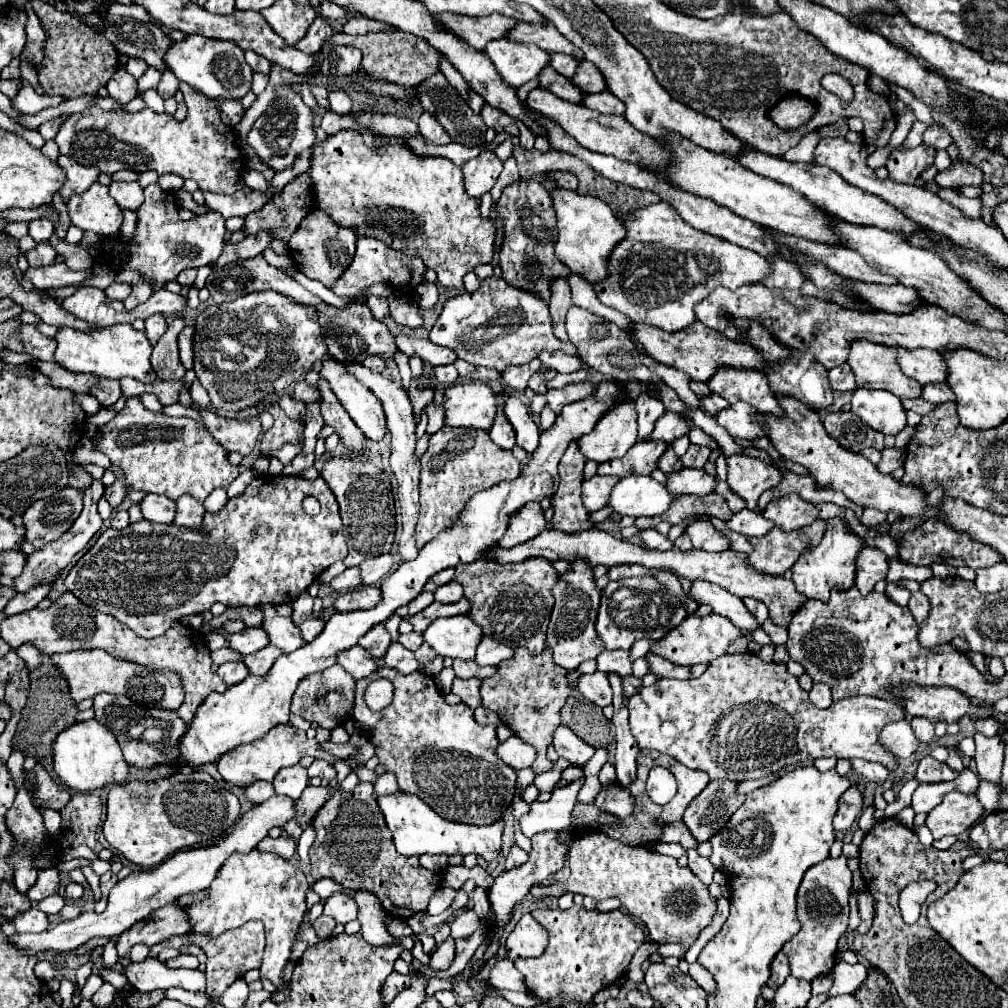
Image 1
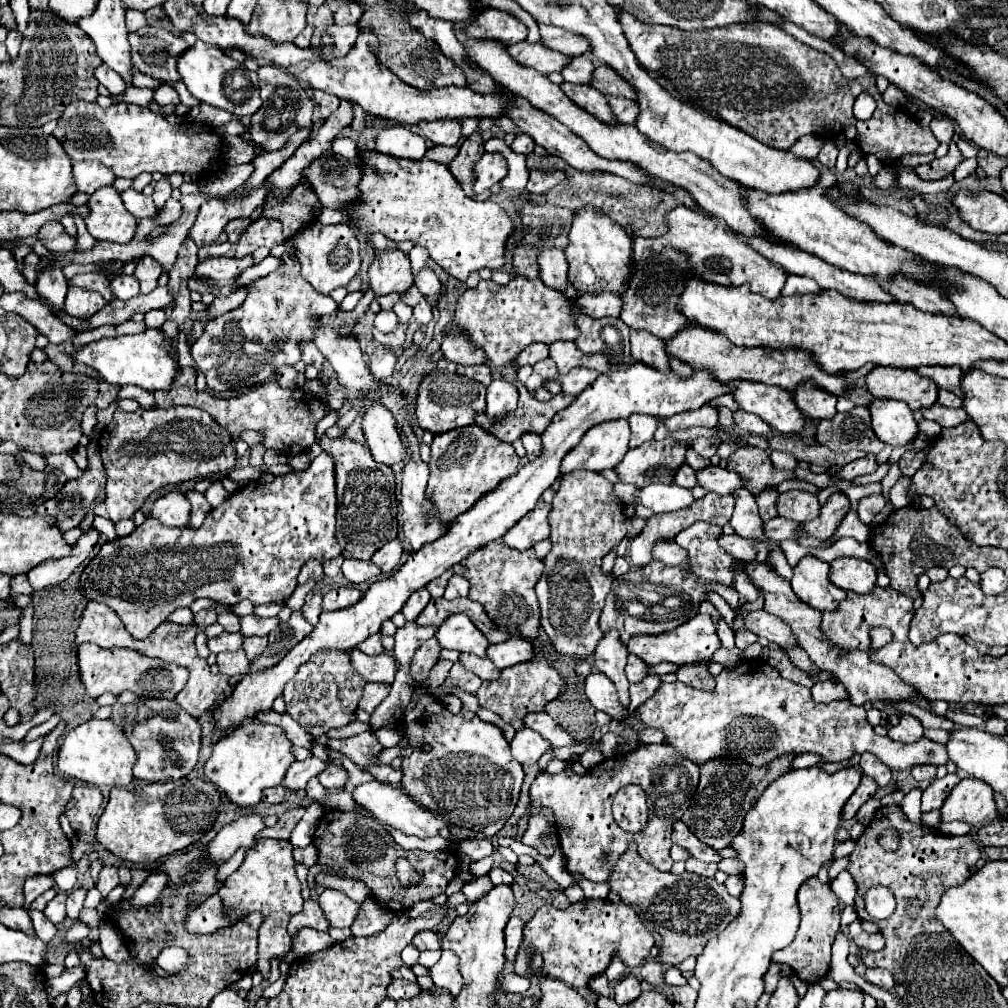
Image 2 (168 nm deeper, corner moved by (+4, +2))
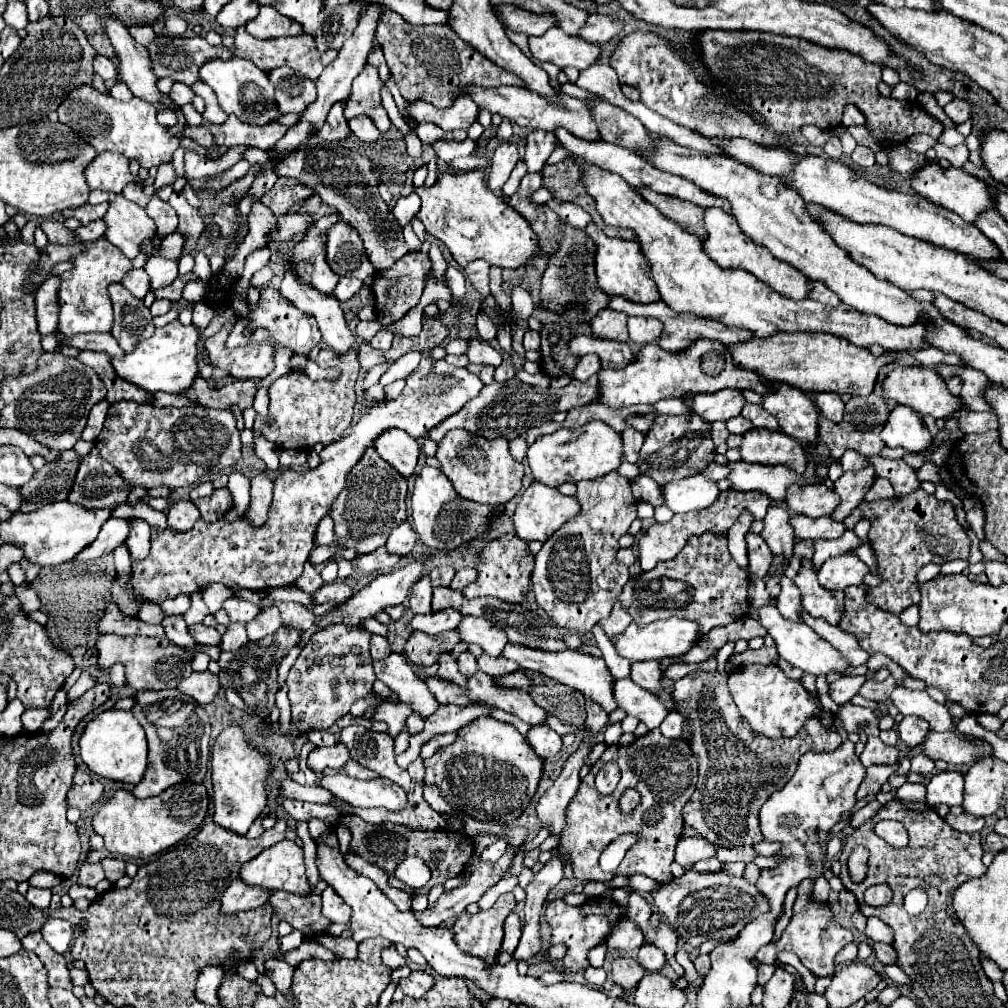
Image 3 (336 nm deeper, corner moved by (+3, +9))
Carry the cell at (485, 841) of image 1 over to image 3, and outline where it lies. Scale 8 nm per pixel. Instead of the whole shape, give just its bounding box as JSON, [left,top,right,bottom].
[320,774,406,810]

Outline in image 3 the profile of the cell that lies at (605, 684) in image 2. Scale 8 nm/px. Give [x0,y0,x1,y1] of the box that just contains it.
[614,678,670,730]

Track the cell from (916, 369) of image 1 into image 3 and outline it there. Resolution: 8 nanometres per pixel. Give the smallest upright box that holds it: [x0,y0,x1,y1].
[938,364,994,412]

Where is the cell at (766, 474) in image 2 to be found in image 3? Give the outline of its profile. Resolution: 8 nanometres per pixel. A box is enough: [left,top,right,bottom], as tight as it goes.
[742,428,808,472]

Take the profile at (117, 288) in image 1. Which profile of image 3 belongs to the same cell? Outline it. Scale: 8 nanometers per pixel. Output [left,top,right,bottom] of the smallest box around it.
[122,268,150,298]

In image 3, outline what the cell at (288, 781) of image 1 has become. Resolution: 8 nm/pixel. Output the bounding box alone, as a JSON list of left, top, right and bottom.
[308,742,350,772]

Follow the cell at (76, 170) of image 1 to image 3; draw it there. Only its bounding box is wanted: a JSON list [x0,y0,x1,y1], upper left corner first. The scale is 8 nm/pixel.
[86,152,136,194]

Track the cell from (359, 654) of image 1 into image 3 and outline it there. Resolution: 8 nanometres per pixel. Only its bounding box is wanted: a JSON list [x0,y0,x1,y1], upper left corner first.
[374,654,440,718]

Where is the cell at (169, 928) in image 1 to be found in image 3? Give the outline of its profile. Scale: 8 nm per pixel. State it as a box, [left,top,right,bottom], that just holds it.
[222,878,272,914]

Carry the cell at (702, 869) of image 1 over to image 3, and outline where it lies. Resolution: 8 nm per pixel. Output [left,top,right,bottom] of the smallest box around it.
[694,858,722,872]

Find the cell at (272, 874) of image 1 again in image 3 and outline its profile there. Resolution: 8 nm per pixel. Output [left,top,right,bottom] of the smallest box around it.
[240,840,312,894]

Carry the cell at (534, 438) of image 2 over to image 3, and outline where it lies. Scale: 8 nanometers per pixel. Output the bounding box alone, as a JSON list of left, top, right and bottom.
[526,422,622,488]

